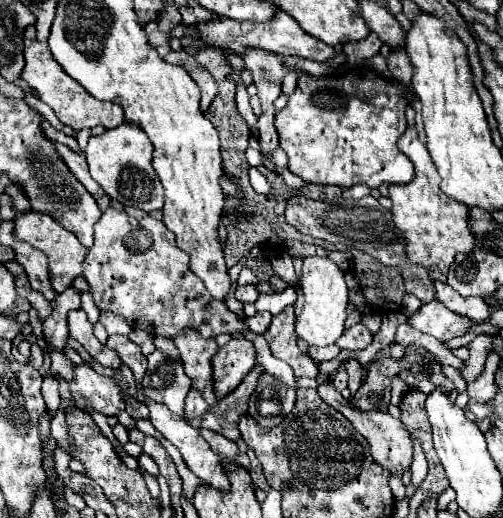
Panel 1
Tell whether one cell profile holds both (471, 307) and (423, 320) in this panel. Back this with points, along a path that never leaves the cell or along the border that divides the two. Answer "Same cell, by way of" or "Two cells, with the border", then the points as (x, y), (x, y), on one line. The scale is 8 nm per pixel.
Two cells, with the border (436, 299), (442, 302), (450, 311), (466, 316), (466, 319), (474, 320), (478, 324)

